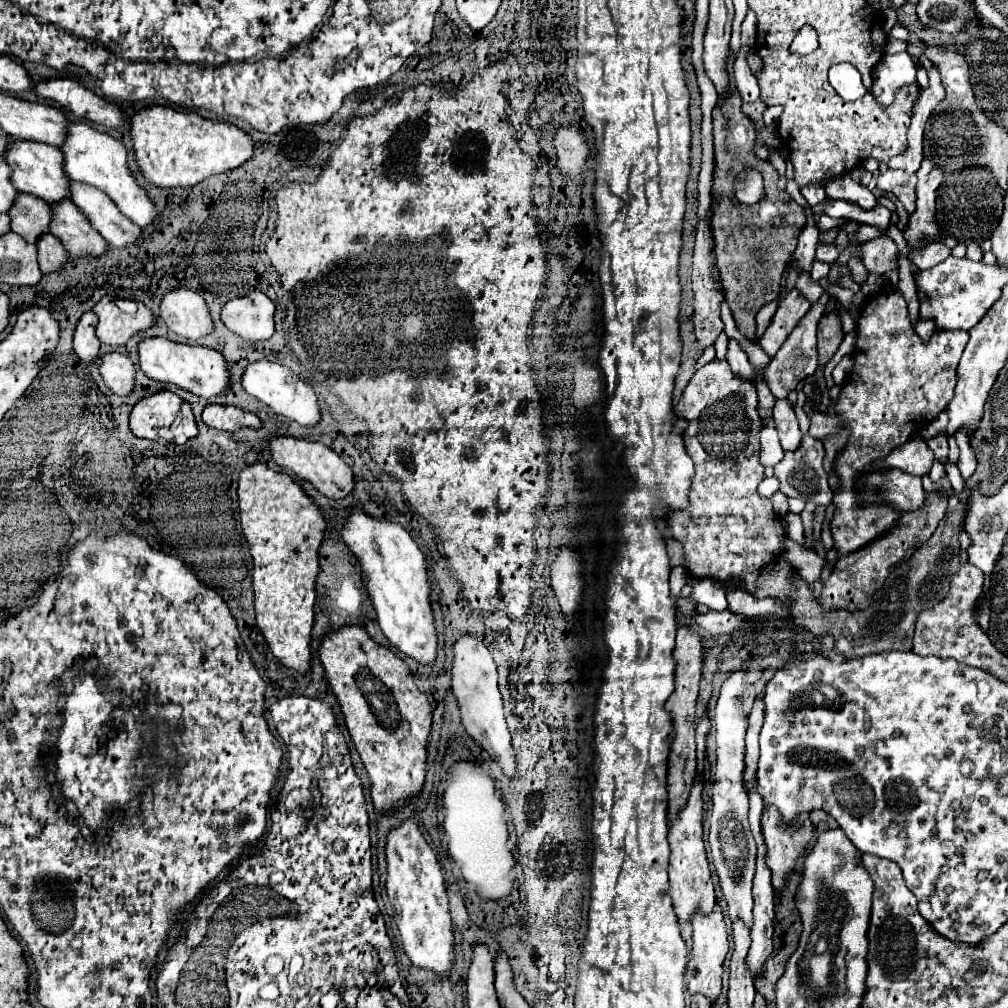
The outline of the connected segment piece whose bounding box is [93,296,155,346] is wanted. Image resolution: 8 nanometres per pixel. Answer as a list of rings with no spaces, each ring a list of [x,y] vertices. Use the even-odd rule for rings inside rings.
[[[103,296],[99,304],[95,304],[93,312],[99,316],[99,326],[97,326],[97,338],[103,344],[119,346],[127,344],[131,336],[137,332],[149,330],[155,324],[155,318],[151,310],[139,302],[139,314],[123,314],[115,300],[109,296]]]

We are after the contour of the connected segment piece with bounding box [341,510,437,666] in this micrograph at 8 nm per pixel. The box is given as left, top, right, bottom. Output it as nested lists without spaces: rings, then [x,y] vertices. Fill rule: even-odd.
[[[353,510],[341,532],[343,542],[359,558],[367,590],[379,616],[385,638],[399,652],[415,658],[423,666],[431,666],[437,656],[437,632],[431,608],[431,578],[427,576],[427,560],[417,542],[399,524],[375,520]]]

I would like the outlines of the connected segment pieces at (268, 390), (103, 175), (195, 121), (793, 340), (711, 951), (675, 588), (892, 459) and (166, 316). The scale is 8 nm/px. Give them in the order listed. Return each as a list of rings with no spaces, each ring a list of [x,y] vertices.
[[[253,362],[247,366],[243,374],[243,388],[249,396],[259,398],[269,408],[273,408],[275,414],[281,414],[289,420],[295,420],[301,426],[317,426],[321,422],[321,408],[317,402],[317,396],[311,386],[307,386],[295,372],[291,372],[287,366],[275,364],[275,362]]]
[[[77,122],[69,126],[69,138],[65,140],[61,150],[65,154],[65,172],[73,182],[89,184],[103,190],[117,204],[117,208],[141,228],[147,228],[155,222],[157,208],[147,196],[147,192],[137,184],[133,172],[129,170],[127,148],[119,140],[115,140],[109,134],[97,132],[89,124]]]
[[[159,104],[131,116],[131,138],[145,180],[161,188],[195,186],[209,176],[233,170],[253,158],[255,146],[253,138],[231,122],[203,118],[195,112],[175,112]]]
[[[823,292],[823,298],[811,304],[811,310],[799,320],[791,336],[785,340],[785,344],[777,350],[777,354],[771,358],[769,366],[765,368],[765,380],[775,398],[789,398],[789,392],[795,390],[801,380],[805,380],[817,370],[817,322],[821,320],[821,314],[825,310],[829,297],[829,292]]]
[[[715,904],[711,914],[697,912],[691,922],[693,922],[693,950],[691,950],[691,958],[689,958],[689,964],[687,964],[685,982],[687,982],[687,988],[689,988],[691,994],[705,994],[707,998],[715,1000],[721,992],[723,960],[725,960],[725,954],[729,952],[727,930],[725,930],[721,906]]]
[[[673,568],[671,572],[671,596],[675,600],[681,598],[681,588],[687,584],[687,572],[683,568]]]
[[[913,438],[905,442],[903,446],[895,448],[887,458],[879,460],[875,466],[889,466],[889,468],[899,468],[903,472],[909,472],[913,476],[927,476],[933,466],[933,450],[927,446],[925,438]]]
[[[185,286],[165,294],[159,316],[169,330],[187,340],[199,340],[213,332],[213,320],[205,300]]]

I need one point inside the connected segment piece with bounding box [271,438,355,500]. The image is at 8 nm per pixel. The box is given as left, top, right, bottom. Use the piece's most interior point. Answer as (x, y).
(312, 461)

